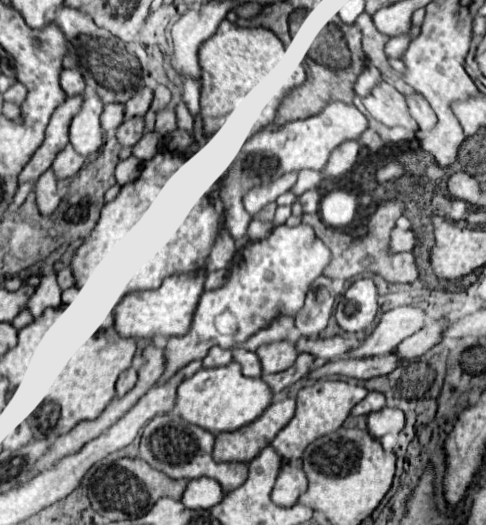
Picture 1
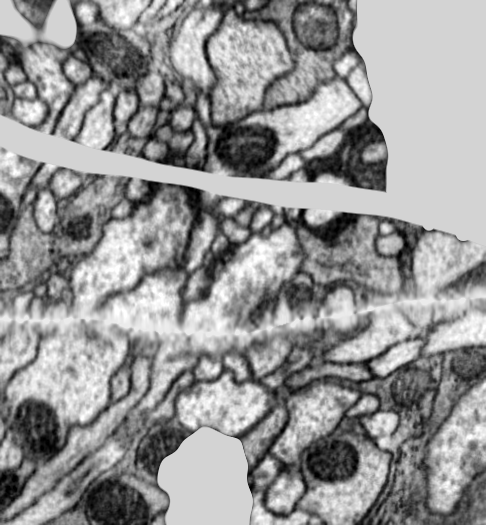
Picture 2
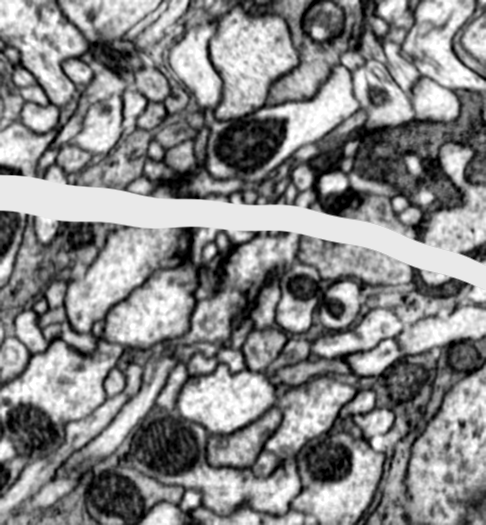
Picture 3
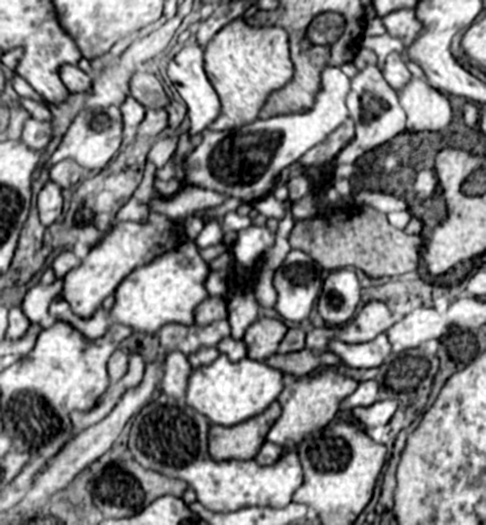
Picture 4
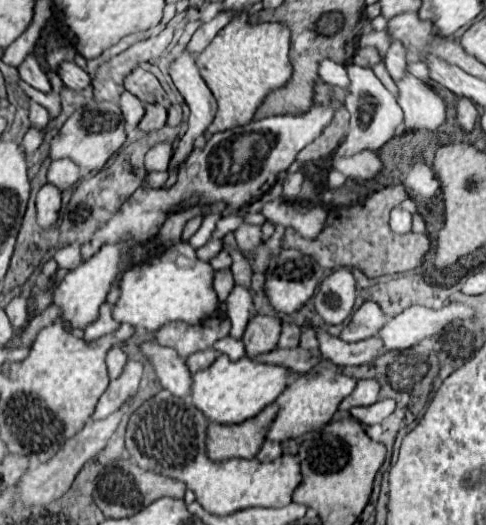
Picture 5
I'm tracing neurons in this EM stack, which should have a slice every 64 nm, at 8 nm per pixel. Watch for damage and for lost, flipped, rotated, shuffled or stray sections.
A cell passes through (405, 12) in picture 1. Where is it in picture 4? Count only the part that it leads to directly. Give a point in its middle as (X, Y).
(402, 24)

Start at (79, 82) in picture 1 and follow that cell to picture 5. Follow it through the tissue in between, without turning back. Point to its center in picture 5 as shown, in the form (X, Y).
(77, 79)

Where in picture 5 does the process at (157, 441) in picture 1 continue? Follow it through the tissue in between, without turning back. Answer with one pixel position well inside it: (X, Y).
(167, 435)

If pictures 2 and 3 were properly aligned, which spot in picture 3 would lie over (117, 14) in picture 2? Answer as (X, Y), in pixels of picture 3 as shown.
(120, 20)

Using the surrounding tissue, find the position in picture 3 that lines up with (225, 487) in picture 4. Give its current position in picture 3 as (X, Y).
(223, 494)

